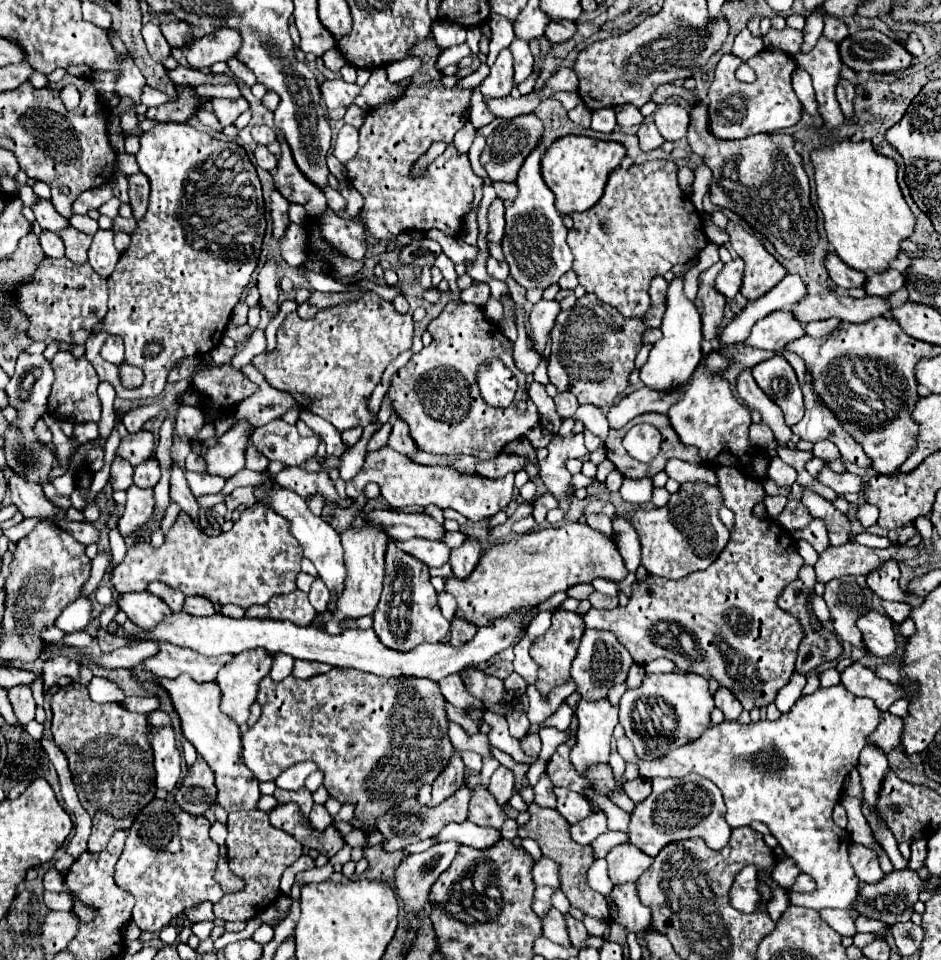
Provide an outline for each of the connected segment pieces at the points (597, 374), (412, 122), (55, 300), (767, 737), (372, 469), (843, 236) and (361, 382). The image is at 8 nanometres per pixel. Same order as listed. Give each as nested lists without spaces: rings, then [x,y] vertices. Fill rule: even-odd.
[[[662,276],[652,280],[652,308],[644,324],[642,320],[626,322],[618,310],[600,302],[594,294],[584,294],[576,300],[574,308],[562,310],[550,332],[552,354],[548,366],[550,382],[558,392],[572,392],[580,404],[596,404],[600,408],[612,406],[628,386],[628,374],[634,370],[634,358],[642,348],[644,332],[648,328],[660,328],[662,324],[662,316],[666,312],[666,290],[668,282]]]
[[[428,36],[424,42],[412,48],[412,54],[424,60],[422,68],[412,76],[414,82],[396,102],[382,104],[366,114],[360,128],[360,148],[348,168],[348,182],[362,194],[364,208],[356,218],[342,218],[332,210],[326,210],[318,218],[322,238],[330,248],[342,252],[352,260],[362,260],[367,251],[366,232],[374,238],[394,240],[402,232],[418,230],[428,232],[432,228],[442,230],[448,236],[458,236],[466,214],[474,202],[474,186],[482,186],[480,176],[474,174],[466,154],[454,148],[454,134],[464,126],[468,100],[472,90],[444,88],[440,84],[442,74],[434,68],[436,58],[442,50],[434,38]],[[432,142],[446,142],[446,150],[436,158],[426,176],[412,180],[410,168],[420,154],[428,150]]]
[[[66,258],[42,260],[32,282],[18,290],[20,310],[28,314],[30,328],[28,334],[40,342],[74,342],[86,344],[92,326],[102,320],[108,312],[108,284],[90,264],[74,264]]]
[[[836,684],[830,688],[818,688],[814,694],[800,696],[790,712],[782,714],[776,722],[758,720],[750,724],[738,722],[722,722],[706,728],[698,740],[672,750],[656,760],[642,760],[634,754],[632,742],[624,736],[618,740],[618,752],[628,764],[636,764],[642,778],[682,778],[690,772],[700,774],[712,780],[724,796],[726,802],[726,822],[732,828],[748,826],[754,820],[768,824],[772,836],[784,848],[784,852],[798,864],[800,872],[812,876],[816,880],[816,890],[810,893],[789,894],[790,904],[804,908],[840,908],[850,914],[856,912],[856,904],[860,898],[862,882],[854,876],[854,868],[850,868],[848,860],[848,832],[838,828],[832,822],[832,808],[840,800],[844,778],[858,766],[858,754],[868,744],[870,734],[876,730],[880,720],[880,710],[870,698],[860,698],[846,690],[844,684]]]
[[[384,446],[376,452],[366,454],[366,462],[358,476],[346,482],[346,494],[356,500],[368,482],[376,482],[386,502],[390,502],[394,508],[424,508],[428,504],[436,504],[442,510],[450,506],[470,520],[486,520],[510,502],[514,472],[510,472],[510,476],[504,476],[502,480],[482,480],[482,476],[462,476],[450,466],[416,464],[408,456],[394,452],[390,446]]]
[[[868,140],[864,142],[838,142],[824,150],[812,152],[812,164],[816,168],[816,194],[818,206],[824,214],[824,228],[834,252],[854,270],[858,272],[884,272],[890,268],[890,262],[898,258],[902,252],[900,242],[910,238],[916,226],[916,216],[906,204],[902,190],[898,186],[898,166],[894,160],[878,154]]]
[[[366,294],[354,304],[338,304],[332,308],[320,310],[314,318],[302,320],[296,312],[288,314],[278,330],[278,344],[272,352],[264,352],[252,358],[252,364],[262,372],[266,382],[278,390],[290,392],[296,402],[310,410],[312,414],[322,416],[340,432],[354,426],[368,426],[374,420],[374,412],[368,410],[368,400],[376,384],[384,374],[384,368],[404,350],[412,348],[414,338],[414,320],[412,314],[400,314],[392,304],[378,294]]]

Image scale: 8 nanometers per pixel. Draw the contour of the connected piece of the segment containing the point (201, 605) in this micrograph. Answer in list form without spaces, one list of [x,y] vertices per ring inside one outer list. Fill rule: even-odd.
[[[190,596],[184,602],[184,612],[190,616],[212,616],[216,610],[210,600],[204,600],[204,596]]]

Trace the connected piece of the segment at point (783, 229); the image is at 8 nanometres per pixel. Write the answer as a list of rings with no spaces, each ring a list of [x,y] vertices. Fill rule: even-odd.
[[[700,102],[690,110],[690,126],[688,126],[688,144],[690,148],[702,156],[702,160],[710,166],[714,178],[710,186],[710,200],[720,208],[730,208],[736,216],[740,216],[750,228],[760,232],[768,238],[776,252],[784,258],[796,258],[800,254],[808,254],[820,240],[818,234],[818,216],[810,202],[810,180],[802,166],[802,156],[794,150],[794,138],[784,132],[770,132],[770,134],[754,134],[742,140],[718,140],[710,132],[710,116],[708,106]]]

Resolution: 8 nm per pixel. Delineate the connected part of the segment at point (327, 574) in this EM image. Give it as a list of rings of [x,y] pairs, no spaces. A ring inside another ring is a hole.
[[[256,486],[254,488],[254,496],[256,496],[258,502],[268,504],[272,510],[276,510],[286,520],[290,520],[290,532],[294,534],[294,538],[304,548],[304,556],[308,560],[312,560],[312,564],[318,570],[318,576],[322,578],[322,582],[332,592],[332,600],[330,600],[328,610],[334,612],[336,602],[338,602],[338,596],[342,596],[342,592],[346,588],[346,564],[344,564],[344,552],[342,552],[342,544],[340,544],[340,534],[330,524],[326,524],[320,516],[314,516],[308,510],[304,498],[298,496],[296,492],[290,492],[290,490],[274,490],[274,488],[264,490],[264,486]]]

